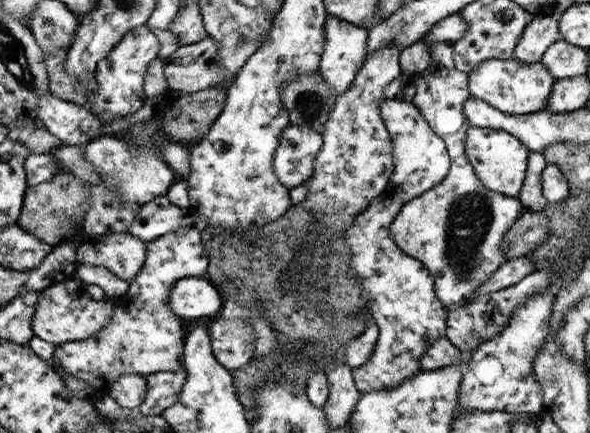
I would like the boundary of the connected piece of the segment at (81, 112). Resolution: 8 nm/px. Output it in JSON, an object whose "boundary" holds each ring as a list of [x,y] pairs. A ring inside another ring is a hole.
{"boundary":[[[51,92],[37,101],[38,118],[65,145],[82,145],[101,136],[103,122],[82,106],[63,101]]]}

